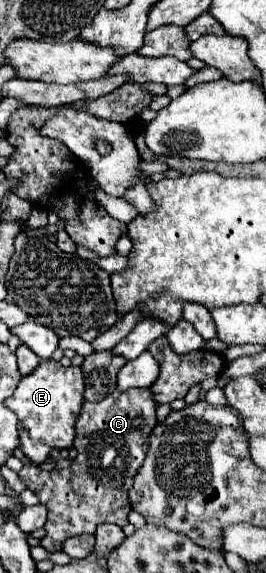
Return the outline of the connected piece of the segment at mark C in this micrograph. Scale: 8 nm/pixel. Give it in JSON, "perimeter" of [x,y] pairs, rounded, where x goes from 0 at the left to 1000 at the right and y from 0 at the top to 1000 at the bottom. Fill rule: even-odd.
{"perimeter":[[[489,679],[489,682],[429,682],[406,696],[383,696],[376,703],[316,703],[293,738],[286,738],[286,766],[278,766],[278,784],[293,787],[286,801],[271,805],[263,815],[248,818],[203,818],[173,822],[135,815],[128,808],[98,808],[83,815],[83,839],[98,843],[105,853],[143,860],[150,878],[180,888],[180,909],[165,916],[173,937],[150,944],[150,951],[180,962],[233,962],[233,948],[256,937],[308,934],[308,930],[361,930],[361,920],[376,913],[429,913],[466,920],[481,913],[481,895],[489,895],[489,871],[481,857],[496,853],[504,832],[519,818],[541,808],[549,787],[556,787],[556,763],[571,749],[586,745],[586,703],[571,696],[571,686],[556,679]]]}

